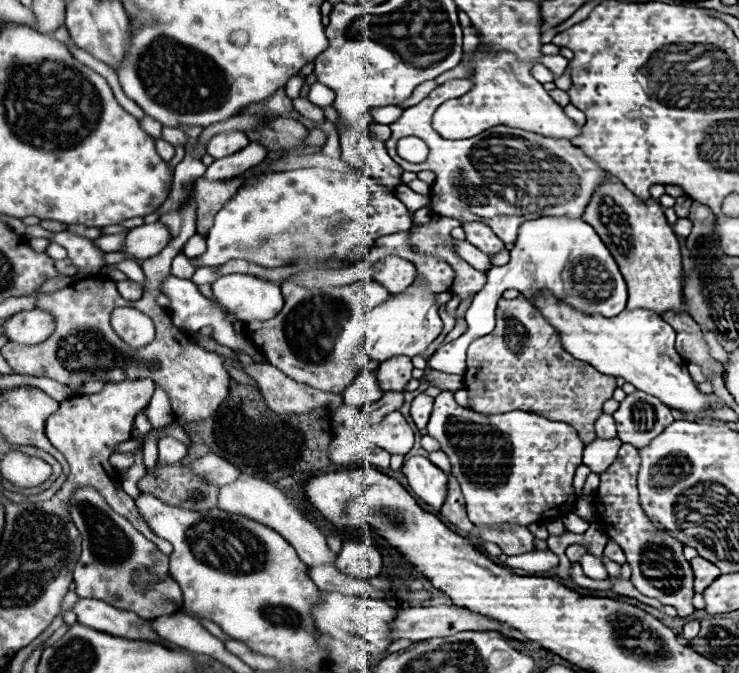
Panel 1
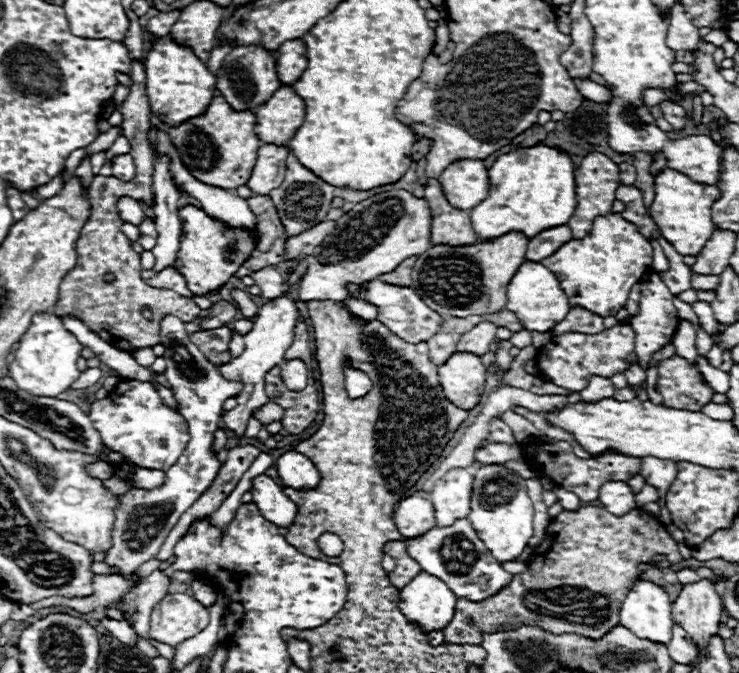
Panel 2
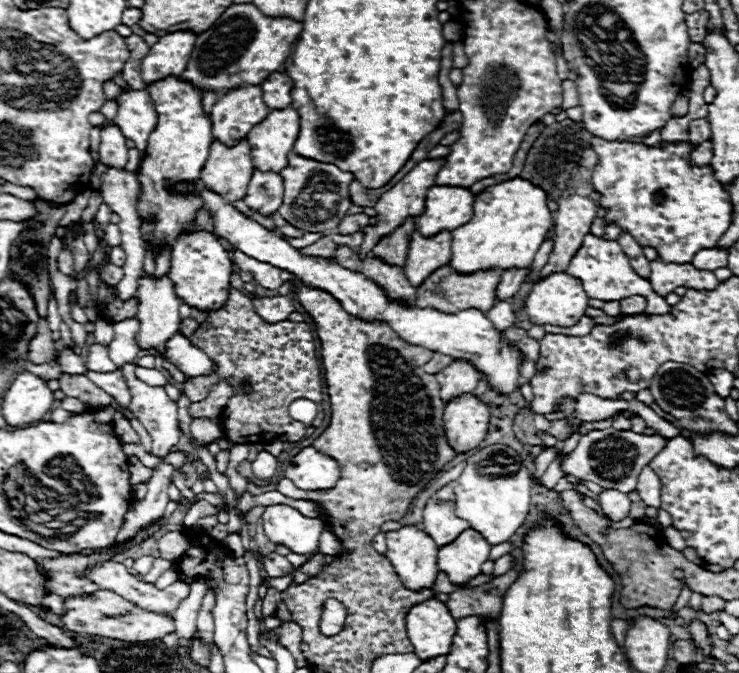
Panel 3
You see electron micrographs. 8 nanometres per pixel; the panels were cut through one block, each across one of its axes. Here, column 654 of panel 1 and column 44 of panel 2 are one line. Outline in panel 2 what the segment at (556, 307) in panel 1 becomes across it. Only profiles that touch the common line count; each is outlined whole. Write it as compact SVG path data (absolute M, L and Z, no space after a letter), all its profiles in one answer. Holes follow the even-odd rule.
M52 312L36 314L28 332L20 338L20 348L14 352L16 358L10 362L10 376L14 378L16 386L26 390L28 394L38 396L58 396L70 388L70 384L80 376L76 360L82 352L82 344L78 338L68 332L60 320L60 316Z

